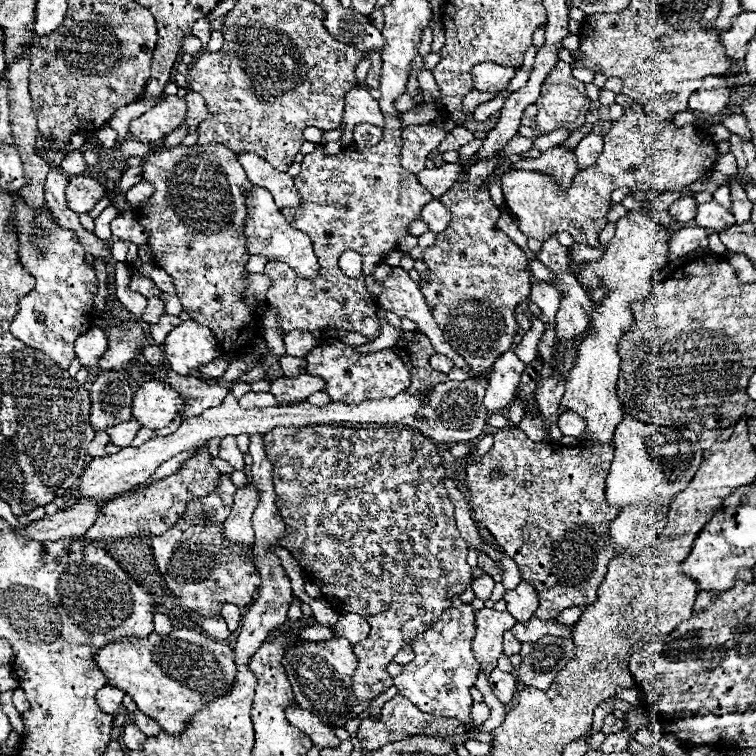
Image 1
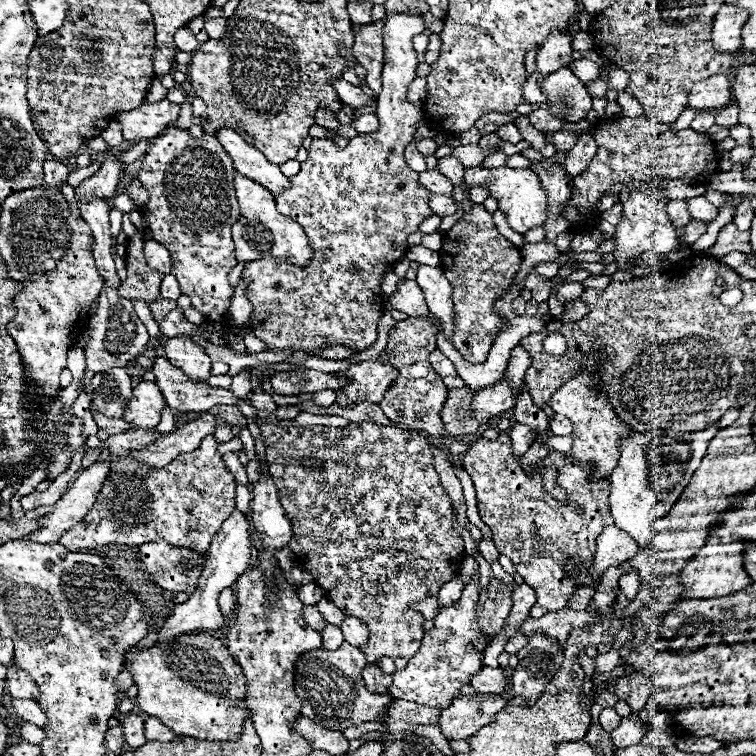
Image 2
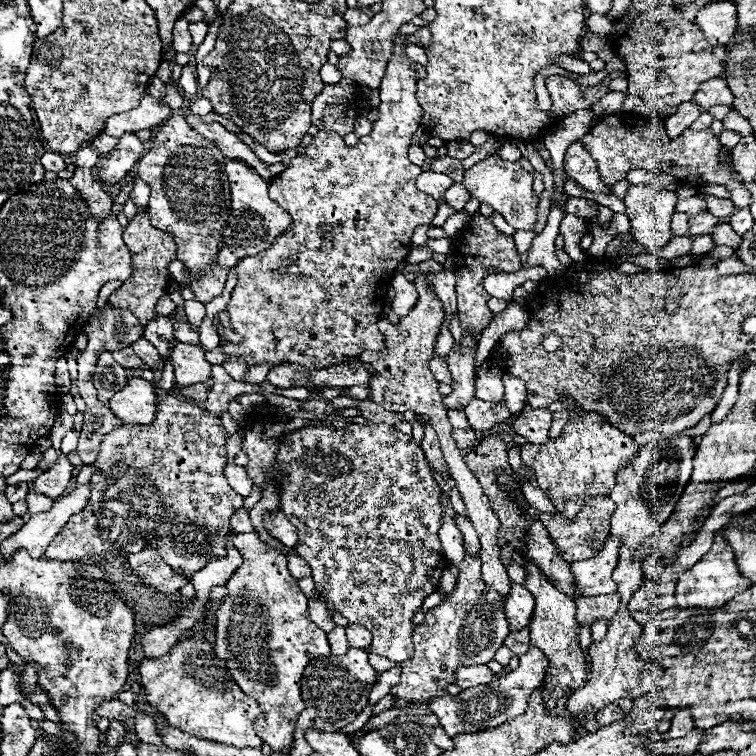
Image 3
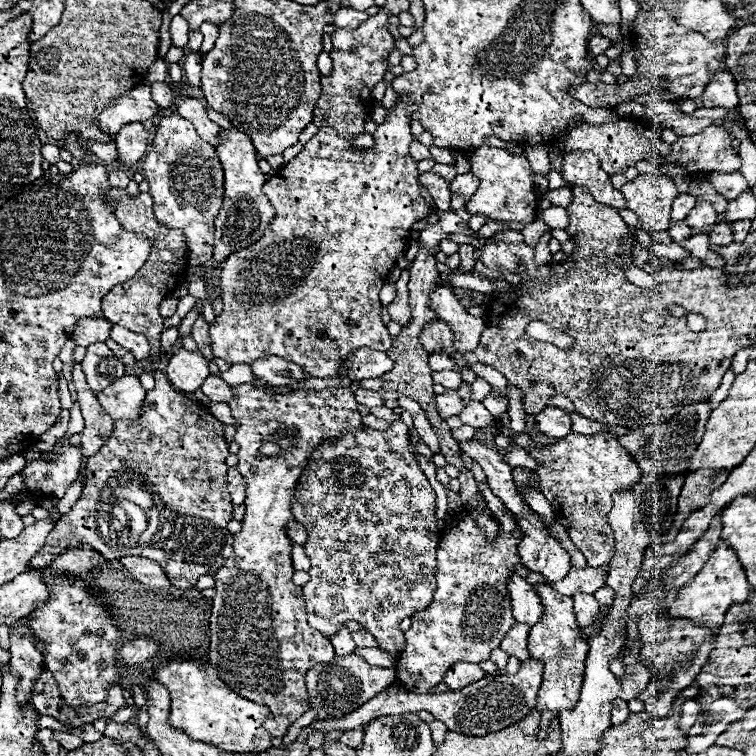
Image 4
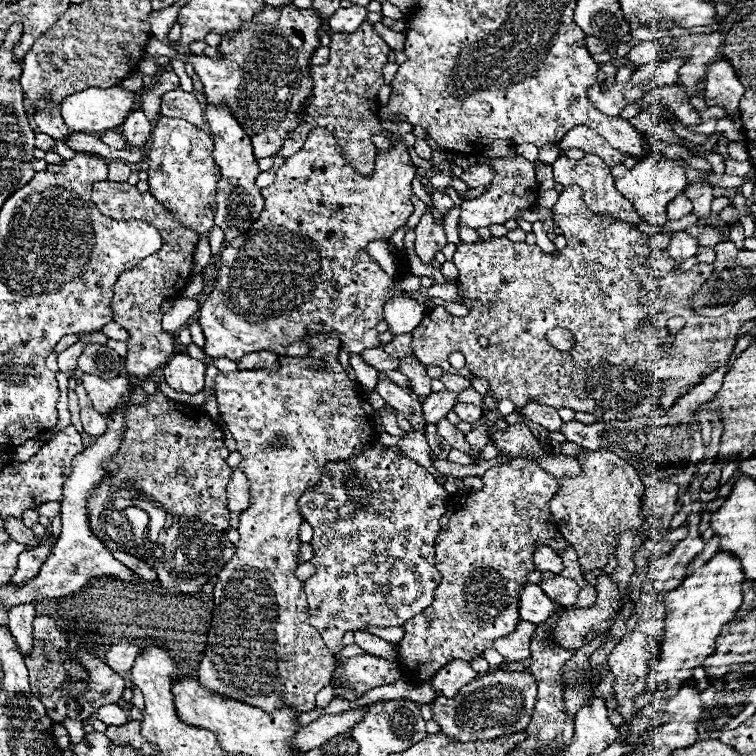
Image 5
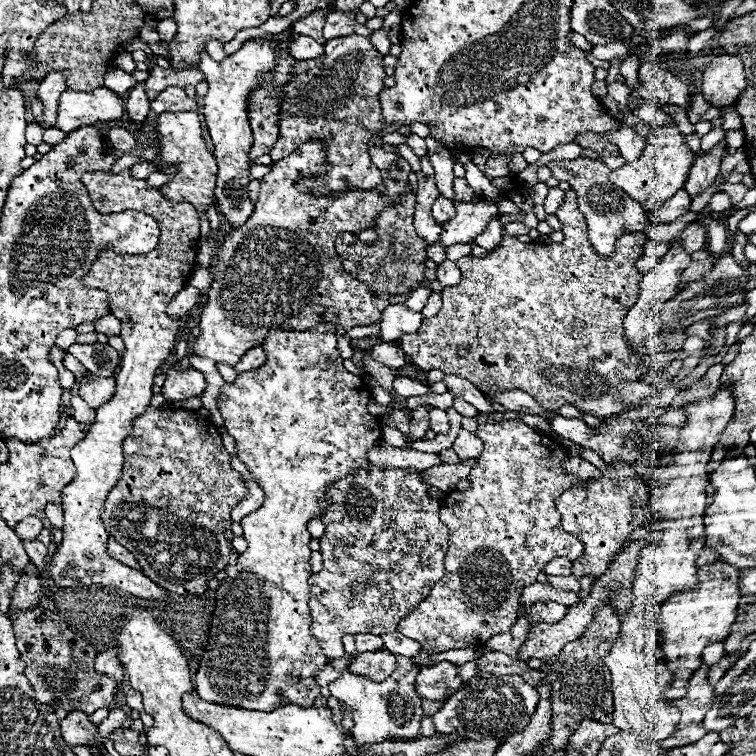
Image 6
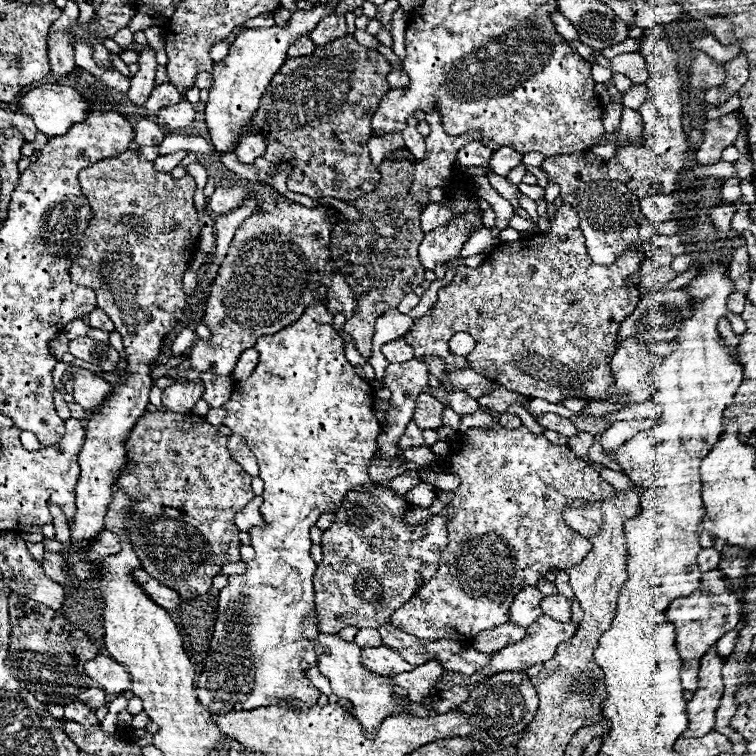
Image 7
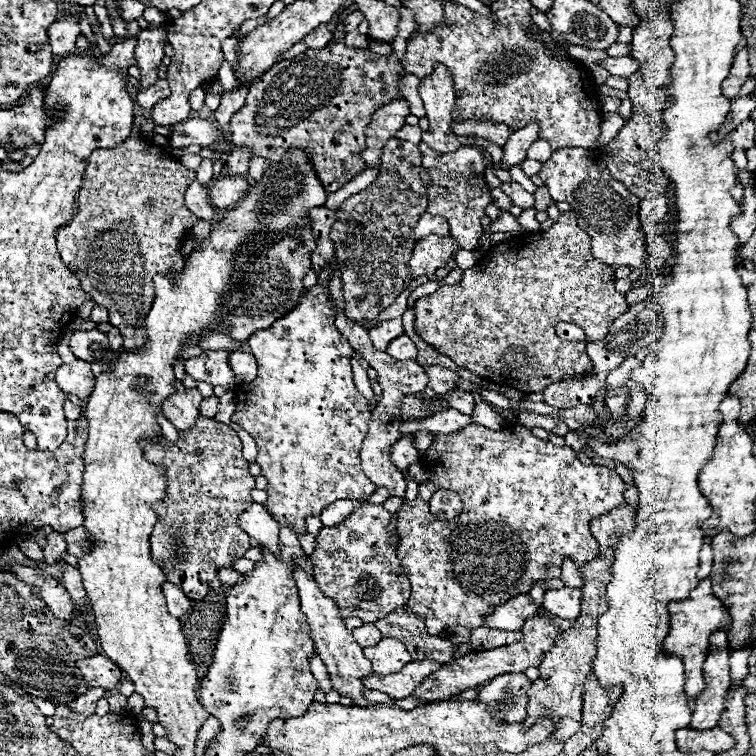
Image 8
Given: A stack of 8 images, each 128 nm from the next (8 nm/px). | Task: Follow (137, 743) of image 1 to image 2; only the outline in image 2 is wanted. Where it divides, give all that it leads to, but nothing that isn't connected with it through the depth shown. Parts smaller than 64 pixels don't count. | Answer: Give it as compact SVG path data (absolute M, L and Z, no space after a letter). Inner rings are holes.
M128 714L122 718L122 730L124 730L124 738L128 742L128 746L132 748L140 748L146 744L144 738L144 720L136 714Z

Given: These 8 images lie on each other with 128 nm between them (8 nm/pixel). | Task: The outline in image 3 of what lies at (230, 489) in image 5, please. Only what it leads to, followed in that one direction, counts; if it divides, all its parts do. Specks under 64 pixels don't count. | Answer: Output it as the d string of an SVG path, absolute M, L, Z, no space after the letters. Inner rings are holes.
M228 462L228 464L224 466L224 476L228 478L228 482L230 482L230 486L232 486L232 490L234 490L236 494L240 494L240 496L244 496L244 498L250 494L250 490L252 490L252 480L248 478L244 466L238 466L238 464L234 464L234 462Z

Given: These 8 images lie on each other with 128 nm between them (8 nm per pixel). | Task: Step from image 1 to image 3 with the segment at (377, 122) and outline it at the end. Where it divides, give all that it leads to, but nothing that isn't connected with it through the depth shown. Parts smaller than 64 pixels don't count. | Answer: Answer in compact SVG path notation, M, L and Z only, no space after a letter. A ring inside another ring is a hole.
M324 64L320 70L320 76L322 76L324 84L340 84L342 82L342 74L332 64Z

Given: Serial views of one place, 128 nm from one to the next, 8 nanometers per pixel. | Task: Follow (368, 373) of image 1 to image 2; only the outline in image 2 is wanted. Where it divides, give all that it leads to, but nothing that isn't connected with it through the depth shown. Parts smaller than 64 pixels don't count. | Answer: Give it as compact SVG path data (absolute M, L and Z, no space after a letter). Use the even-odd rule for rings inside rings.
M376 358L350 364L338 376L346 378L346 386L336 392L336 402L342 408L350 408L360 402L378 404L394 384L394 378L398 378L398 370Z

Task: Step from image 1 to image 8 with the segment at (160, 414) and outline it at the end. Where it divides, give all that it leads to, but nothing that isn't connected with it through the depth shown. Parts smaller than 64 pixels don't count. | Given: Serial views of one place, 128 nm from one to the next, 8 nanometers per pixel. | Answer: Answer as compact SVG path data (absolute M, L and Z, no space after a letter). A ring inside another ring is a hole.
M74 360L70 364L62 364L56 370L56 382L62 392L78 396L80 400L86 400L94 390L96 378L92 376L88 362Z

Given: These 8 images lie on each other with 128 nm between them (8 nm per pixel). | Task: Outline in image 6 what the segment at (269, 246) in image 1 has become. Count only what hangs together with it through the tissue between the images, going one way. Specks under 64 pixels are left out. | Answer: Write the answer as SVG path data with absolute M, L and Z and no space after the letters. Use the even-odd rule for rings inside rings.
M248 40L236 54L224 58L222 62L212 60L206 52L200 54L198 68L206 74L206 80L210 84L204 96L202 114L210 130L210 136L214 142L214 156L218 162L216 206L232 228L240 228L254 212L254 202L250 200L250 194L248 194L250 166L252 166L252 160L248 158L248 150L252 148L252 130L248 124L246 102L250 96L250 90L254 90L260 82L258 76L264 72L270 72L274 64L276 64L274 42Z

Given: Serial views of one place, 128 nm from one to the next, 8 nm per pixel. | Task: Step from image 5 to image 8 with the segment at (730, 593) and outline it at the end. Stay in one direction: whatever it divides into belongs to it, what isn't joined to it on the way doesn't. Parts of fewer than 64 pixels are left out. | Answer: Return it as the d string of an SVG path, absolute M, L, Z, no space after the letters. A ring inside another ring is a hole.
M702 580L702 584L698 584L686 600L670 604L670 634L664 646L672 654L676 654L676 658L684 664L684 694L688 698L696 698L705 688L702 662L708 655L710 634L716 630L724 630L724 626L730 626L728 608L712 594L712 588L706 586L712 586L710 580Z

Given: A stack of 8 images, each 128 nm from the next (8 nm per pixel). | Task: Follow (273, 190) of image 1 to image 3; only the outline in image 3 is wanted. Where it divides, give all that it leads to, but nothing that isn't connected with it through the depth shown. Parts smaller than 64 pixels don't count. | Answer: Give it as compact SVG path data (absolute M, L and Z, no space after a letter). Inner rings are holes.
M186 114L186 122L198 130L202 136L210 138L214 142L214 146L218 146L222 150L222 154L228 158L228 160L240 160L244 164L248 164L256 174L260 174L266 182L272 182L274 180L274 174L268 170L268 164L262 162L250 148L248 144L244 144L234 132L228 132L222 124L214 122L214 124L204 124L202 118L198 116L190 116Z

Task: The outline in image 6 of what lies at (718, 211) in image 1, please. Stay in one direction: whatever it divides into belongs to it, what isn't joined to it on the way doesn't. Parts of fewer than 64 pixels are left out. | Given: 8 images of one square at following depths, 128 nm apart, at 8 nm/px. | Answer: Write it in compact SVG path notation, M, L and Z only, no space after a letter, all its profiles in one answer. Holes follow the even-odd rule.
M678 190L678 194L674 194L670 200L666 200L664 206L656 214L650 214L648 218L652 222L660 222L660 224L674 222L674 220L678 220L680 216L684 216L688 212L690 200L692 198L686 194L686 190Z

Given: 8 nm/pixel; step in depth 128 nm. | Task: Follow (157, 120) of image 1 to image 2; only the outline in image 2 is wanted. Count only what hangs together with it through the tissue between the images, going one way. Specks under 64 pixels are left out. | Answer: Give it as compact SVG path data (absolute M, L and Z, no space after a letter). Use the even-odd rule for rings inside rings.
M168 100L156 104L142 104L136 110L118 114L118 122L122 124L124 138L130 142L138 142L142 138L150 140L160 136L168 126L174 126L180 114L180 104L172 104Z

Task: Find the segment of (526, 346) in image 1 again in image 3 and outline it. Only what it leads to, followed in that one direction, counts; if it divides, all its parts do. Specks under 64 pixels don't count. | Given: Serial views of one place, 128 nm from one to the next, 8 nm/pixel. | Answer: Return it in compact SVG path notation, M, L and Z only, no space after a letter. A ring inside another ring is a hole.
M506 372L504 374L504 388L506 388L506 394L504 394L504 400L506 400L506 404L510 406L510 412L512 412L512 416L518 416L520 414L520 410L524 408L524 400L527 399L527 389L524 386L524 382L520 380L520 378L516 378L514 374L510 374L510 372Z

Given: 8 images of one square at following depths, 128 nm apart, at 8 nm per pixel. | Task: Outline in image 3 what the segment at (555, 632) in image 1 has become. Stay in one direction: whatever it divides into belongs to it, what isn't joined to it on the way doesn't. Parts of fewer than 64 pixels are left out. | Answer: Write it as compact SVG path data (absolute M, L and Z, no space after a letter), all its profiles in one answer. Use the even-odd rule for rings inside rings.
M600 594L600 596L582 596L576 600L576 622L578 626L584 624L594 624L598 620L606 620L610 622L616 612L618 612L618 604L620 604L620 594Z

